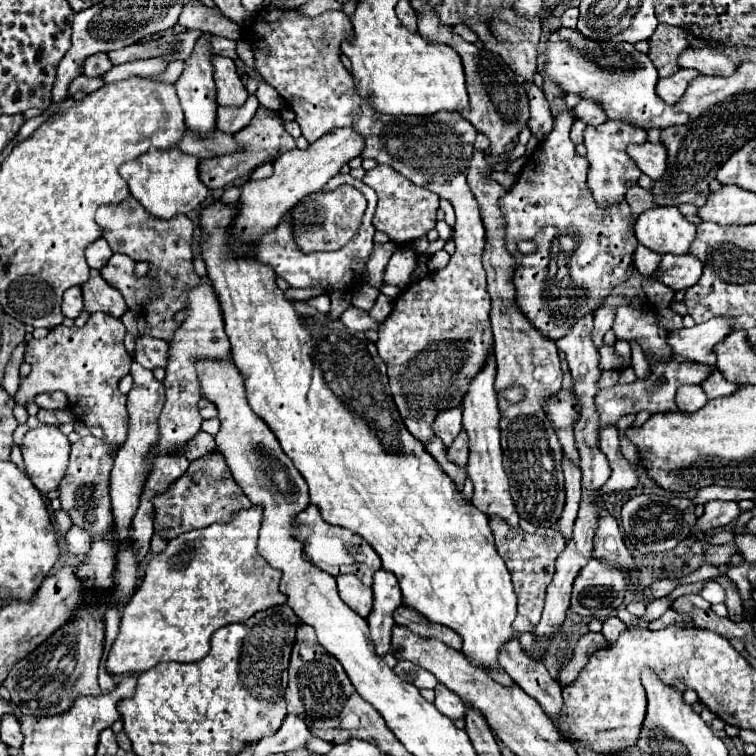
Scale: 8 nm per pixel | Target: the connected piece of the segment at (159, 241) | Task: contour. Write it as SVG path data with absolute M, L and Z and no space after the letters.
M131 195L119 205L101 205L95 213L95 221L103 229L103 239L109 243L113 253L125 253L133 261L149 263L147 277L155 281L159 295L153 297L141 309L141 315L147 323L143 335L171 343L175 329L181 325L175 321L175 315L187 303L187 285L195 285L195 281L199 281L197 273L193 271L193 253L191 253L193 223L181 213L167 221L159 217L149 217L149 213Z

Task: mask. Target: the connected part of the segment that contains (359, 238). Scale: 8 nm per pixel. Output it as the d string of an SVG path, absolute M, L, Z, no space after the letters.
M335 175L325 187L323 191L329 191L329 189L337 189L339 185L353 185L355 189L359 189L365 199L367 199L367 209L363 215L363 221L361 221L361 227L355 235L355 239L351 239L343 249L339 251L331 251L331 253L311 253L311 255L305 255L295 239L293 239L293 233L291 233L291 225L289 225L289 219L285 217L271 233L265 233L263 235L263 241L259 241L259 261L265 263L265 265L271 265L275 269L275 273L279 277L283 277L291 287L301 287L301 289L307 289L307 287L321 287L325 289L325 293L331 293L335 289L339 291L353 291L359 287L361 283L361 277L363 277L363 269L365 269L365 263L373 251L373 235L375 235L375 227L371 225L371 219L373 219L373 213L375 213L375 205L377 205L377 195L375 191L365 185L363 181L359 179L353 179L351 175Z

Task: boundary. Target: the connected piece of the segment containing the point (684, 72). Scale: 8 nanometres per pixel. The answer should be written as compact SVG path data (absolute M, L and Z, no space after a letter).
M679 69L679 73L673 73L671 77L661 77L661 79L657 81L657 87L655 87L655 89L657 89L657 95L659 95L667 105L675 105L675 103L683 97L683 93L685 93L689 81L691 81L695 75L697 75L695 69Z

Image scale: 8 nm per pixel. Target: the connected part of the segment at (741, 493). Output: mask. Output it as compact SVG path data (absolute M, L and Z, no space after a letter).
M705 487L697 491L693 501L697 505L705 505L707 501L743 501L743 499L755 499L755 491L751 489L735 489L735 487Z

